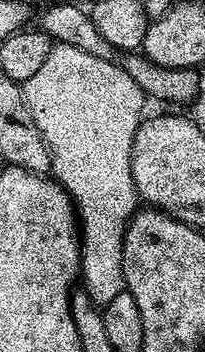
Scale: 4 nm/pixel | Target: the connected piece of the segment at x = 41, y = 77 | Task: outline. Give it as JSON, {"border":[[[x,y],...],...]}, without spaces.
{"border":[[[54,43],[47,62],[23,82],[26,105],[31,118],[41,132],[52,160],[52,175],[58,184],[69,193],[79,217],[81,238],[81,283],[90,300],[99,308],[108,305],[117,294],[125,290],[123,274],[123,242],[129,221],[139,208],[137,187],[131,170],[133,139],[141,125],[147,97],[135,86],[120,63],[95,58],[75,46]]]}

